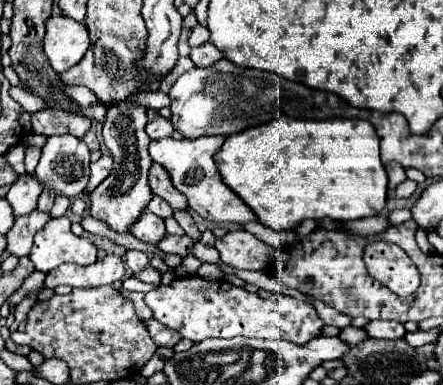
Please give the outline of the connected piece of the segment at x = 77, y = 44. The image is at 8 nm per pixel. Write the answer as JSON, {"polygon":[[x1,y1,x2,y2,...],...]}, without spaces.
{"polygon":[[49,16,45,28,43,50,55,72,69,70,85,56,91,44,85,24,67,16]]}

